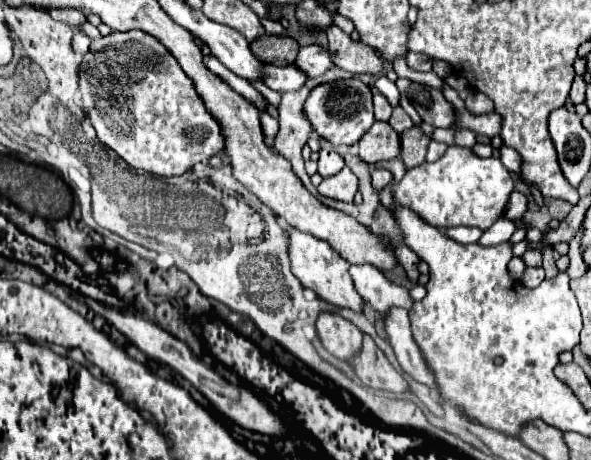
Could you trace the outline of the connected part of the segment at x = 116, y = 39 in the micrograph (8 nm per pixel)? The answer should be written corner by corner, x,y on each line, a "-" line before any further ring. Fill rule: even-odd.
112,31
110,35
92,41
90,51
80,63
80,93
84,97
86,117
92,121
98,139
134,169
142,169
158,177
184,175
196,163
206,161
224,149
222,129
216,119
208,115
192,81
166,47
148,33

